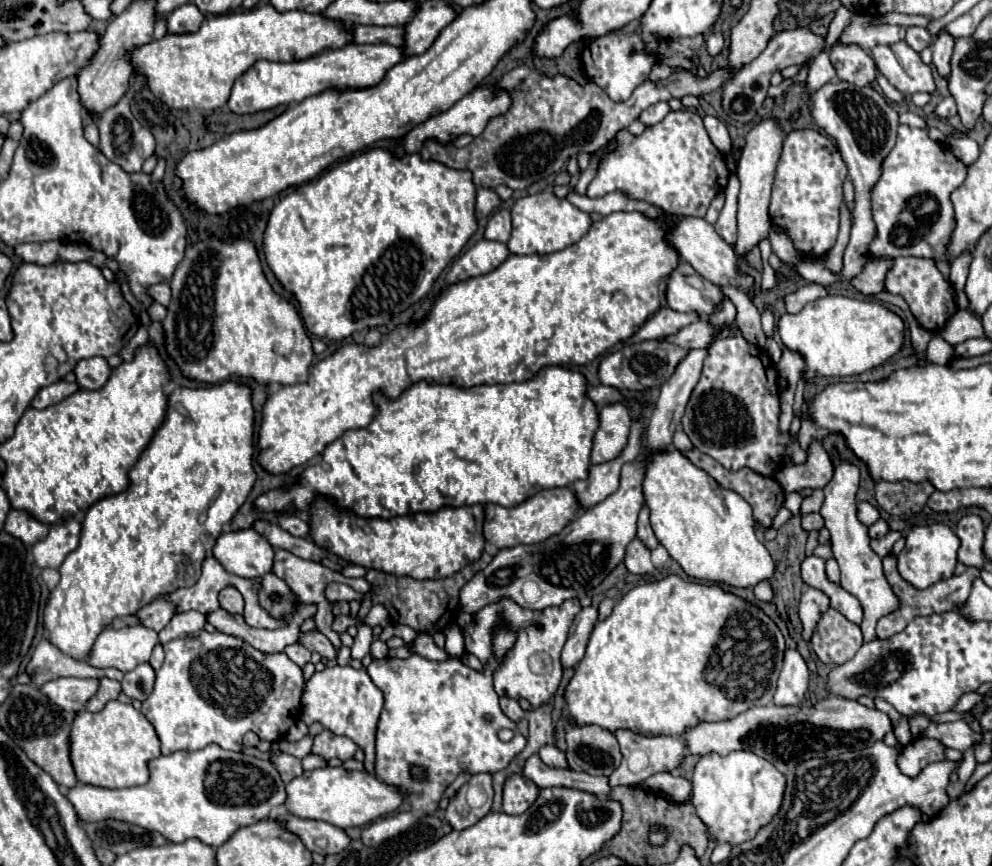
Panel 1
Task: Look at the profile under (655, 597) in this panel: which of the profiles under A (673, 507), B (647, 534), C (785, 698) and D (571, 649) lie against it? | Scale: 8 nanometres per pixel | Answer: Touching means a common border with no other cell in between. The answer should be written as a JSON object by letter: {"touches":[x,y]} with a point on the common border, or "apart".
{"A":{"touches":[714,583]},"B":"apart","C":{"touches":[778,674]},"D":{"touches":[587,644]}}

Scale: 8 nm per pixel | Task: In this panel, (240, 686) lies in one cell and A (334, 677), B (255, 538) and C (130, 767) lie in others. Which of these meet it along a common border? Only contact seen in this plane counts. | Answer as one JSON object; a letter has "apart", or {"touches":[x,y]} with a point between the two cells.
{"A":{"touches":[300,700]},"B":"apart","C":{"touches":[153,728]}}

